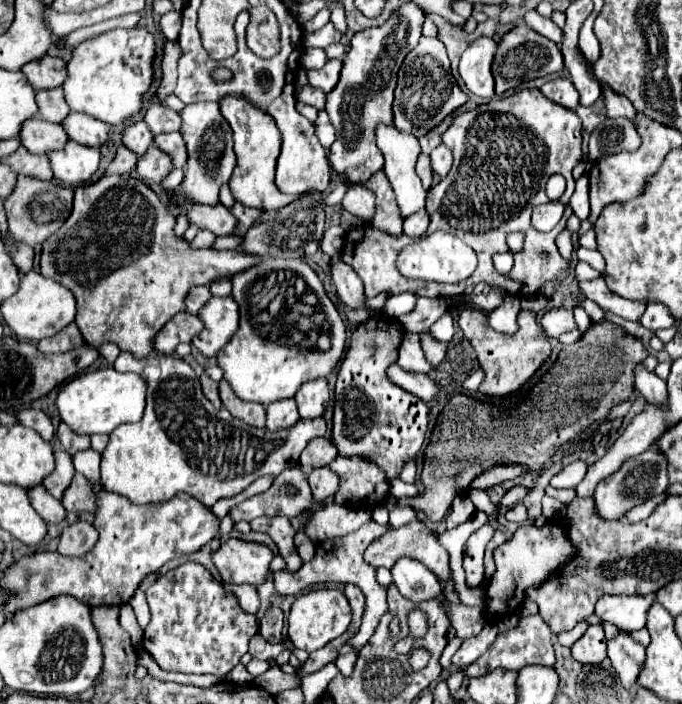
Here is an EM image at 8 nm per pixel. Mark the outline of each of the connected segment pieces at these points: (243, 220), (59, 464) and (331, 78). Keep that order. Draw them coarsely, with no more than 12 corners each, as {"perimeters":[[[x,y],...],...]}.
{"perimeters":[[[241,203],[231,207],[239,219],[235,235],[247,233],[263,215],[261,209],[251,209]],[[55,443],[55,469],[43,487],[55,499],[63,497],[75,469],[71,455]],[[341,59],[307,69],[309,85],[329,93],[341,71]]]}

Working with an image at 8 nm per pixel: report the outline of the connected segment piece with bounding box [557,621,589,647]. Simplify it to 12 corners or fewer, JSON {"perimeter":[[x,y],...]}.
{"perimeter":[[585,621],[577,623],[571,631],[559,633],[561,645],[571,647],[587,629]]}

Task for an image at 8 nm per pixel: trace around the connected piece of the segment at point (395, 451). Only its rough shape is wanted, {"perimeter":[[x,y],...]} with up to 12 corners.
{"perimeter":[[375,315],[351,335],[333,443],[399,477],[429,407],[387,375],[405,331]]}

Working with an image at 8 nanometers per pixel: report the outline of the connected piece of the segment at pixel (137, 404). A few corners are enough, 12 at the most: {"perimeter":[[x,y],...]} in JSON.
{"perimeter":[[113,367],[61,385],[61,421],[77,435],[141,419],[147,385]]}

